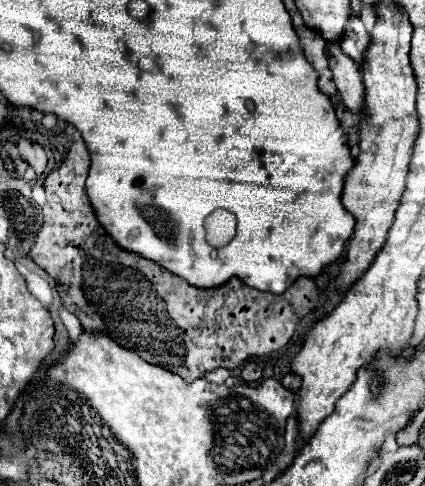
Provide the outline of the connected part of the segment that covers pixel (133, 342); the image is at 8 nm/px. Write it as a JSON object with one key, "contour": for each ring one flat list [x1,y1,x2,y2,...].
{"contour":[[77,140,69,148,63,164,45,178,47,202,43,206,43,226,37,234,35,246,29,252,35,264,41,266,57,282,63,306,81,320,85,330,93,334,109,334,111,340,139,354,143,360,179,374,185,382,193,382,203,378,203,374,209,370,235,370,243,360,251,356,265,356,283,348,293,336,297,322,315,308,317,288,315,280,309,276,297,278,297,282,283,294,269,294,247,288,239,278,231,278,223,286,203,290,187,284,183,278,167,272,153,260,123,250,99,224,85,192,89,164,89,150,83,140]]}

